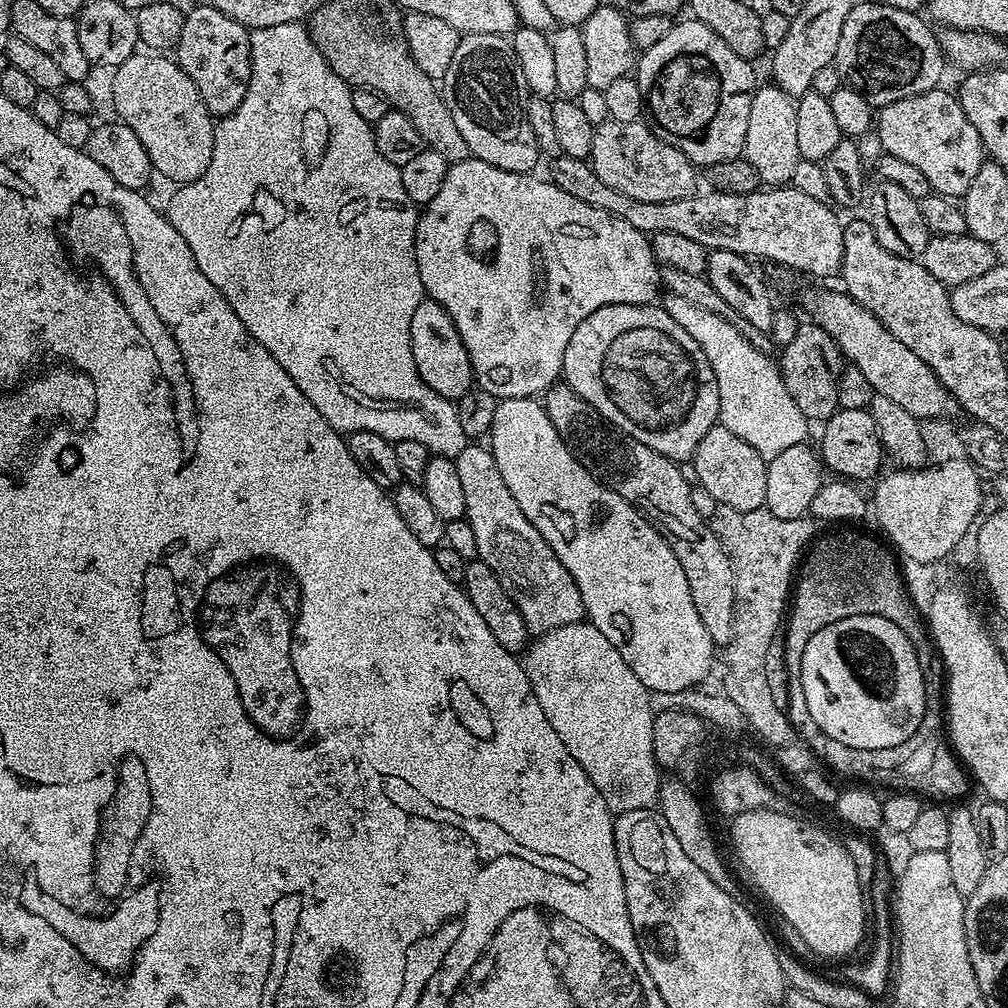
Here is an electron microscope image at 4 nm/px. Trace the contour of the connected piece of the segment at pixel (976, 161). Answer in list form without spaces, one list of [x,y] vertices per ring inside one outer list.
[[[937,86],[917,96],[883,105],[875,117],[874,131],[878,138],[882,138],[885,153],[894,158],[902,158],[910,162],[910,166],[915,166],[925,176],[926,182],[930,182],[933,192],[949,198],[963,198],[966,190],[970,190],[970,182],[974,182],[978,170],[986,163],[986,153],[982,138],[978,130],[970,126],[970,118],[966,118],[959,99],[942,89],[943,87]]]

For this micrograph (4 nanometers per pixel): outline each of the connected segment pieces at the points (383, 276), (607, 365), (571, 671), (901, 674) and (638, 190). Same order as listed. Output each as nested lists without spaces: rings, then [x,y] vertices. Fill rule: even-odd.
[[[291,23],[265,28],[254,28],[249,31],[250,82],[246,86],[246,96],[236,110],[228,116],[219,117],[215,121],[216,129],[212,132],[214,117],[208,111],[206,102],[202,102],[202,94],[198,94],[198,86],[186,78],[186,74],[175,59],[164,54],[137,54],[126,62],[122,62],[111,73],[112,104],[116,107],[119,123],[130,126],[139,141],[150,154],[150,162],[157,173],[160,172],[168,180],[176,184],[184,184],[168,200],[166,215],[169,222],[186,238],[186,246],[190,246],[190,254],[194,254],[194,262],[198,262],[198,270],[218,286],[222,298],[230,302],[234,314],[242,318],[242,326],[251,336],[294,378],[294,386],[310,398],[314,410],[326,418],[326,422],[335,432],[347,434],[358,430],[368,430],[374,434],[382,434],[382,438],[393,442],[422,442],[429,453],[437,457],[454,458],[462,454],[462,450],[470,443],[463,433],[457,405],[451,399],[436,393],[422,380],[414,364],[411,354],[410,320],[421,302],[426,298],[422,278],[418,274],[416,263],[416,221],[418,205],[413,200],[404,204],[406,186],[400,184],[400,169],[382,158],[376,152],[374,134],[370,125],[354,111],[352,88],[322,58],[322,54],[314,46],[307,27],[303,23]]]
[[[655,303],[611,304],[594,310],[594,314],[574,330],[570,346],[566,346],[562,380],[587,404],[594,406],[604,420],[609,420],[630,438],[650,446],[650,450],[658,450],[658,454],[677,462],[691,461],[698,442],[706,438],[706,430],[720,419],[718,382],[706,354],[702,354],[702,346],[666,314],[663,306]]]
[[[587,622],[558,626],[558,630],[537,635],[529,643],[522,663],[524,673],[528,675],[528,687],[534,690],[534,698],[538,698],[542,714],[546,714],[546,722],[550,722],[550,726],[554,726],[554,734],[562,738],[568,759],[584,771],[590,782],[594,782],[598,794],[602,794],[608,803],[608,809],[614,814],[655,809],[660,798],[662,772],[654,754],[652,698],[648,688],[638,682],[634,670],[630,670],[626,658],[614,650],[610,638]]]
[[[877,616],[842,618],[842,622],[834,622],[818,630],[818,634],[810,638],[802,654],[802,690],[806,690],[806,706],[810,706],[810,718],[818,722],[820,729],[830,738],[834,738],[836,742],[842,742],[843,746],[854,746],[858,750],[886,750],[898,746],[898,742],[906,742],[906,738],[910,738],[918,730],[926,710],[926,686],[922,678],[922,666],[918,662],[910,638],[906,638],[906,634],[902,634],[902,630],[894,626],[894,622],[886,622],[886,618]]]
[[[608,119],[604,124],[595,125],[590,163],[594,174],[598,174],[610,190],[638,198],[638,202],[678,202],[678,198],[686,198],[697,191],[697,165],[640,120],[614,122]]]

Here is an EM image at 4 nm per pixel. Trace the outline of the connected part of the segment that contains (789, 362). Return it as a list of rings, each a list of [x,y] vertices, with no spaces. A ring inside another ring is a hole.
[[[802,322],[798,326],[798,335],[790,341],[778,356],[780,377],[790,390],[790,398],[794,398],[794,406],[802,410],[802,414],[810,422],[829,420],[840,408],[838,402],[838,378],[842,367],[840,347],[817,324]]]

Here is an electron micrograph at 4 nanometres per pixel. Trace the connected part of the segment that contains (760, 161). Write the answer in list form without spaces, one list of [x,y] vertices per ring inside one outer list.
[[[775,84],[757,87],[752,96],[742,154],[757,171],[763,185],[781,187],[791,181],[794,168],[800,160],[797,112],[795,101]]]

